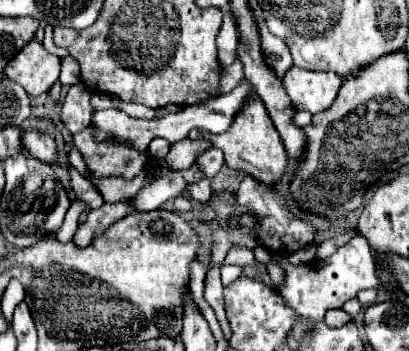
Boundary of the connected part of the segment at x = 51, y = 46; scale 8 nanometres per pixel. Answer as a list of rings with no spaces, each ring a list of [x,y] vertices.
[[[46,25],[45,36],[42,42],[44,48],[51,54],[58,56],[59,58],[64,58],[69,55],[64,49],[57,47],[53,41],[53,27],[51,25]]]

